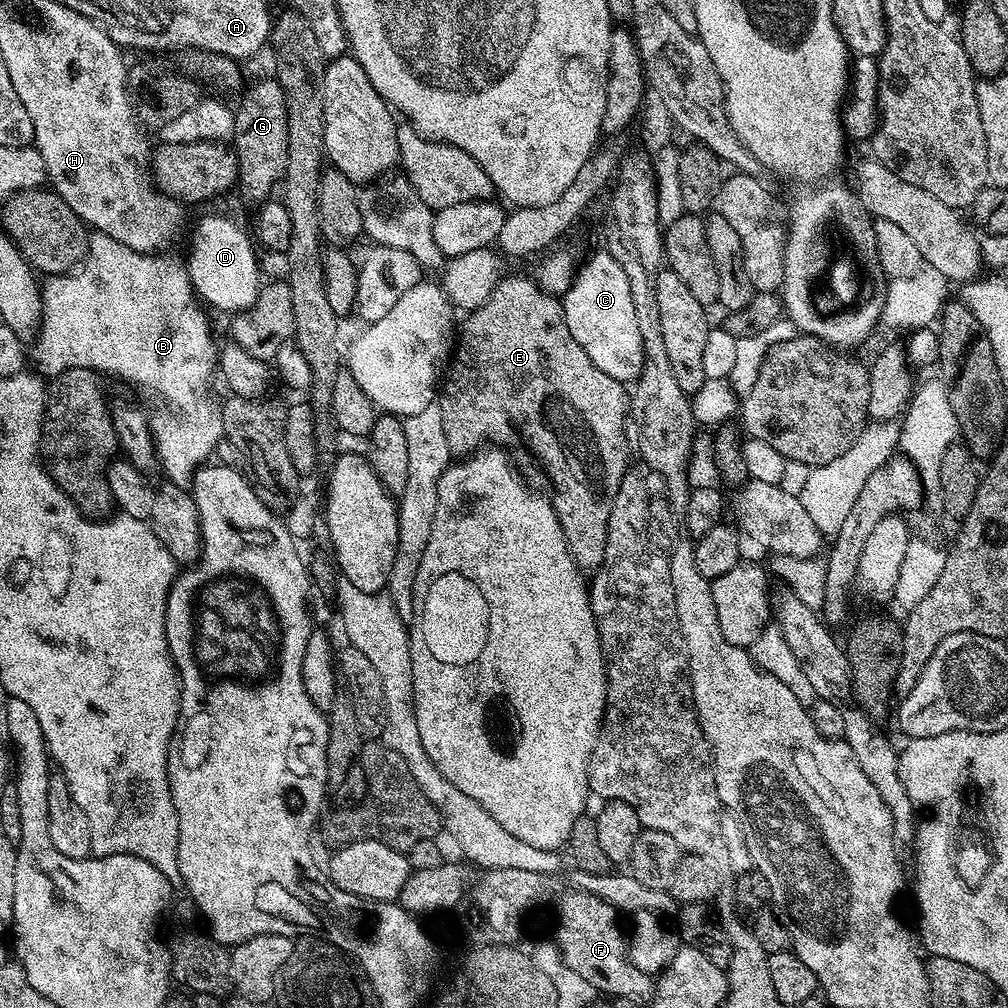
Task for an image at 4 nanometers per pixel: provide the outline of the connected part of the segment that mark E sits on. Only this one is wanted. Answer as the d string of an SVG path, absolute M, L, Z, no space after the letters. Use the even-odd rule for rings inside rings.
M505 275L494 286L493 293L486 299L486 302L477 309L469 311L464 318L464 325L461 328L459 325L458 328L454 355L447 365L446 375L443 377L442 387L438 392L442 428L446 430L446 442L450 446L453 457L467 457L481 446L487 445L488 439L492 439L493 445L503 446L513 453L528 451L540 463L540 472L544 475L545 482L548 483L547 495L551 499L553 510L558 514L558 522L562 526L562 534L566 538L574 562L581 570L599 568L600 563L604 561L606 534L610 526L614 497L618 495L618 486L622 486L622 478L630 470L630 464L628 464L628 444L630 448L629 389L621 381L610 378L610 374L598 370L598 366L594 366L594 362L590 362L590 354L586 354L586 350L582 350L582 346L578 346L578 342L574 342L574 334L570 334L570 326L566 326L563 303L555 295L540 287L535 279L527 280L524 276Z

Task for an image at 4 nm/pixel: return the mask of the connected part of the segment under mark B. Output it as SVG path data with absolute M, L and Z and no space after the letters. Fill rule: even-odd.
M93 231L88 237L88 251L92 256L85 255L81 261L80 267L71 274L64 273L60 276L51 276L45 279L43 283L42 294L42 323L41 329L37 334L36 341L33 343L30 356L35 359L37 370L48 376L47 378L55 378L60 376L66 370L82 369L86 366L84 354L99 354L98 362L106 370L112 370L117 374L142 387L149 388L154 395L160 399L160 405L156 409L151 409L150 423L152 425L152 436L157 442L168 440L168 453L163 453L162 468L168 472L188 472L195 473L196 469L205 463L204 460L216 448L219 440L225 439L224 423L220 417L221 405L212 401L212 396L208 393L208 387L212 384L211 372L215 373L218 368L218 344L212 341L212 328L208 325L208 316L200 309L201 301L194 295L191 278L188 276L188 266L183 259L180 260L173 254L149 254L147 252L135 252L126 246L122 246L122 242L118 242L114 238L110 238L106 234Z

